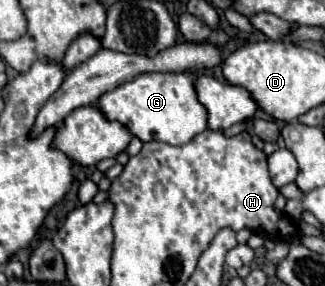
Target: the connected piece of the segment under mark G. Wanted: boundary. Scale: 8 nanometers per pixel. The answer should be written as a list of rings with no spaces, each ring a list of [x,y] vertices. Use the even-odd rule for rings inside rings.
[[[144,73],[136,79],[108,91],[96,103],[108,121],[118,121],[142,143],[164,141],[170,145],[188,143],[206,129],[206,109],[194,91],[192,73]]]

